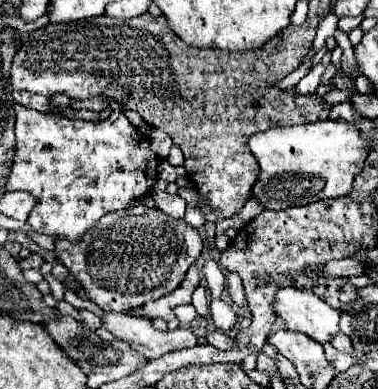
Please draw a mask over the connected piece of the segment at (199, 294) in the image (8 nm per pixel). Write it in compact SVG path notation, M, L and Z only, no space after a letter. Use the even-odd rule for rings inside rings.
M198 286L198 288L194 290L194 294L192 294L192 304L194 304L194 308L196 308L198 316L202 316L202 318L210 316L208 298L206 298L206 290L204 290L204 288L200 288L200 286Z

